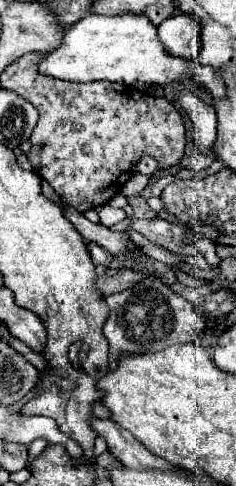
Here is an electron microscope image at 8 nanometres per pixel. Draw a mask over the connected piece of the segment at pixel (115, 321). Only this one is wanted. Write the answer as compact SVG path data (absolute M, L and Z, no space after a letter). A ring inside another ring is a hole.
M149 274L135 286L105 298L109 304L109 318L103 326L103 334L109 342L109 364L117 366L121 352L143 354L147 350L163 350L173 344L197 342L199 334L205 330L203 312L185 300L181 294L173 292L163 280Z

